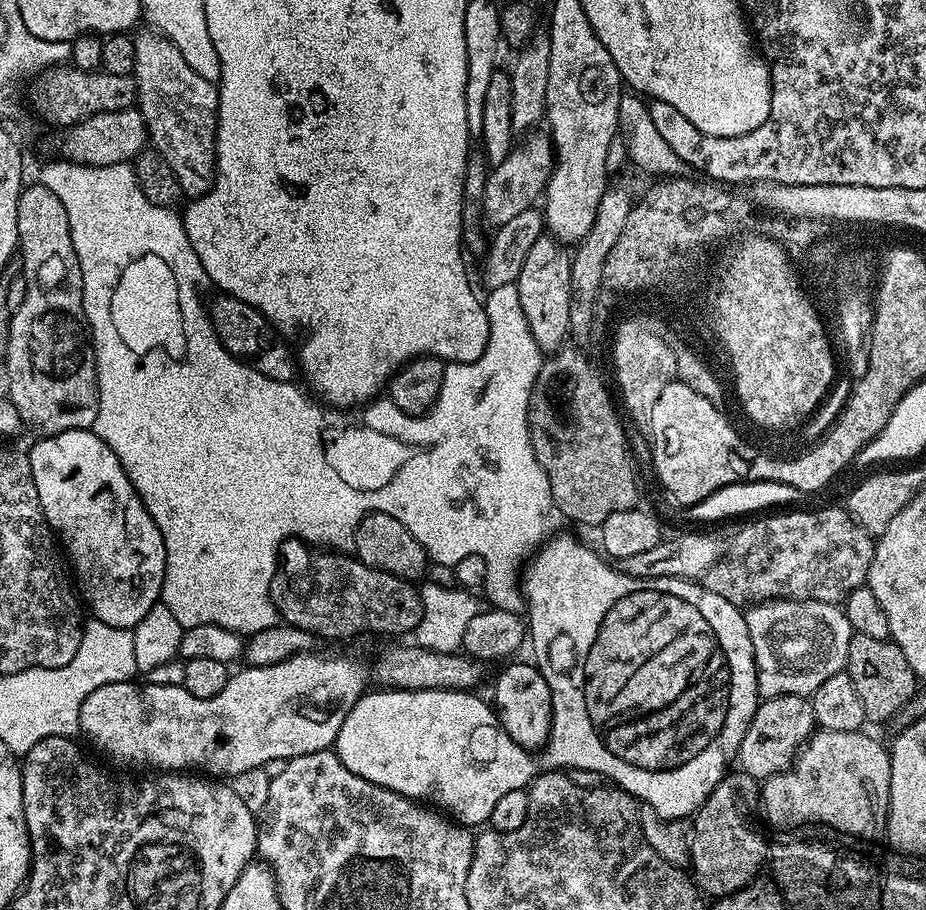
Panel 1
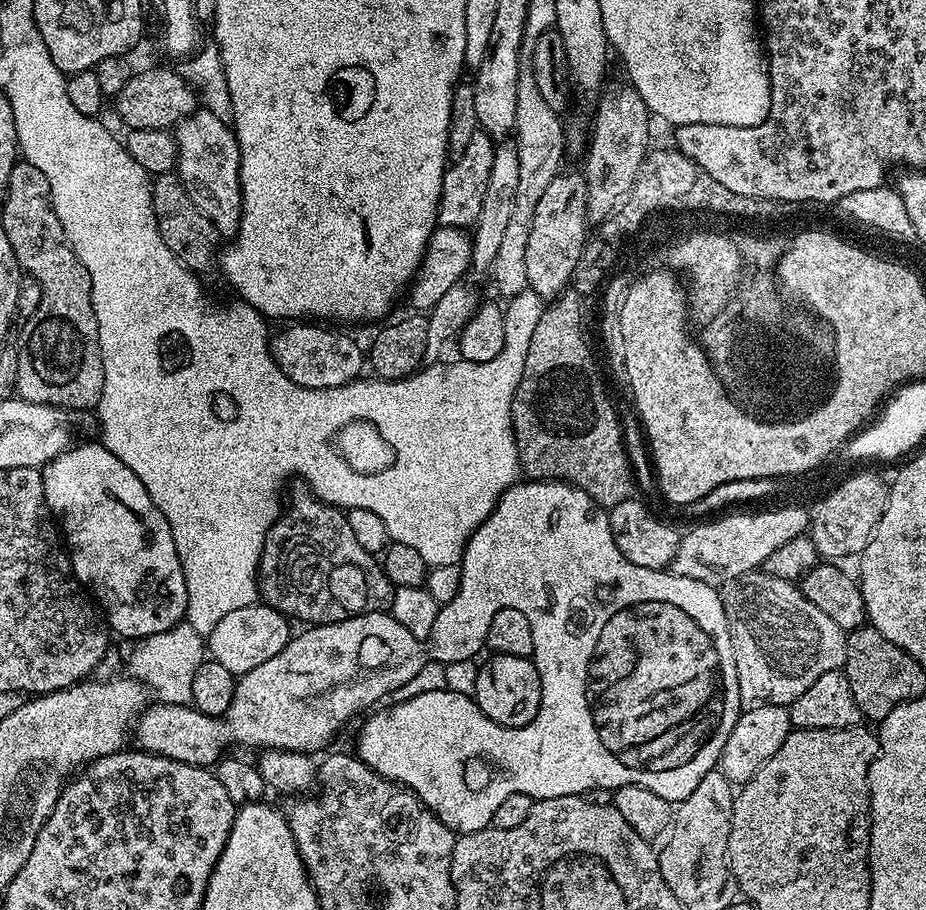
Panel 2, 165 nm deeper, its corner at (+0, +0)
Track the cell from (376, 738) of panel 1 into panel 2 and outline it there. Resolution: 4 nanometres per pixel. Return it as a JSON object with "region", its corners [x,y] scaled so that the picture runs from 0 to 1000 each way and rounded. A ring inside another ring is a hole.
{"region":[[[566,525],[551,533],[551,535],[538,547],[536,558],[518,577],[516,577],[516,579],[514,579],[512,587],[505,592],[505,599],[501,601],[501,609],[497,612],[496,621],[497,643],[495,644],[495,651],[490,653],[490,657],[486,657],[486,662],[474,665],[472,678],[469,679],[468,686],[461,689],[460,708],[464,713],[465,724],[468,726],[485,727],[484,725],[505,725],[509,721],[516,720],[518,711],[522,713],[527,702],[527,689],[529,688],[529,679],[532,673],[538,671],[539,668],[564,670],[564,675],[568,675],[568,680],[572,682],[572,693],[577,697],[577,714],[575,715],[573,724],[577,726],[579,735],[583,738],[585,767],[583,768],[581,785],[568,798],[564,798],[563,800],[548,800],[529,790],[529,788],[516,777],[513,768],[511,768],[509,764],[500,765],[497,760],[486,760],[487,758],[481,757],[469,758],[468,762],[451,763],[450,766],[443,767],[442,770],[424,773],[416,782],[403,781],[401,784],[403,787],[394,793],[393,801],[389,804],[389,814],[384,818],[386,823],[383,822],[389,835],[395,843],[403,844],[410,853],[415,853],[419,857],[425,857],[428,860],[436,863],[437,866],[444,866],[445,869],[449,871],[449,876],[451,876],[490,916],[515,914],[516,912],[528,909],[531,903],[533,890],[538,890],[539,884],[541,884],[545,877],[551,877],[551,873],[568,873],[569,875],[573,875],[576,880],[581,880],[589,879],[590,877],[607,877],[608,875],[630,875],[631,871],[641,868],[643,866],[660,866],[664,868],[677,862],[698,864],[698,868],[706,868],[706,873],[715,873],[715,877],[719,877],[727,881],[740,879],[741,877],[745,877],[745,873],[749,873],[754,859],[758,859],[758,855],[762,855],[762,851],[767,851],[774,841],[776,841],[780,820],[784,820],[784,811],[788,811],[788,802],[793,802],[793,793],[798,789],[801,781],[799,777],[799,759],[797,758],[797,741],[793,732],[793,714],[788,710],[788,692],[784,684],[784,670],[780,670],[776,649],[774,649],[770,643],[763,642],[762,640],[754,640],[749,635],[730,633],[724,626],[685,622],[685,618],[680,618],[675,613],[672,609],[672,604],[667,604],[667,600],[663,596],[663,587],[659,582],[659,574],[657,573],[657,563],[649,558],[646,552],[641,552],[641,547],[637,547],[637,543],[633,543],[633,538],[623,536],[620,532],[603,527],[571,527]]]}

